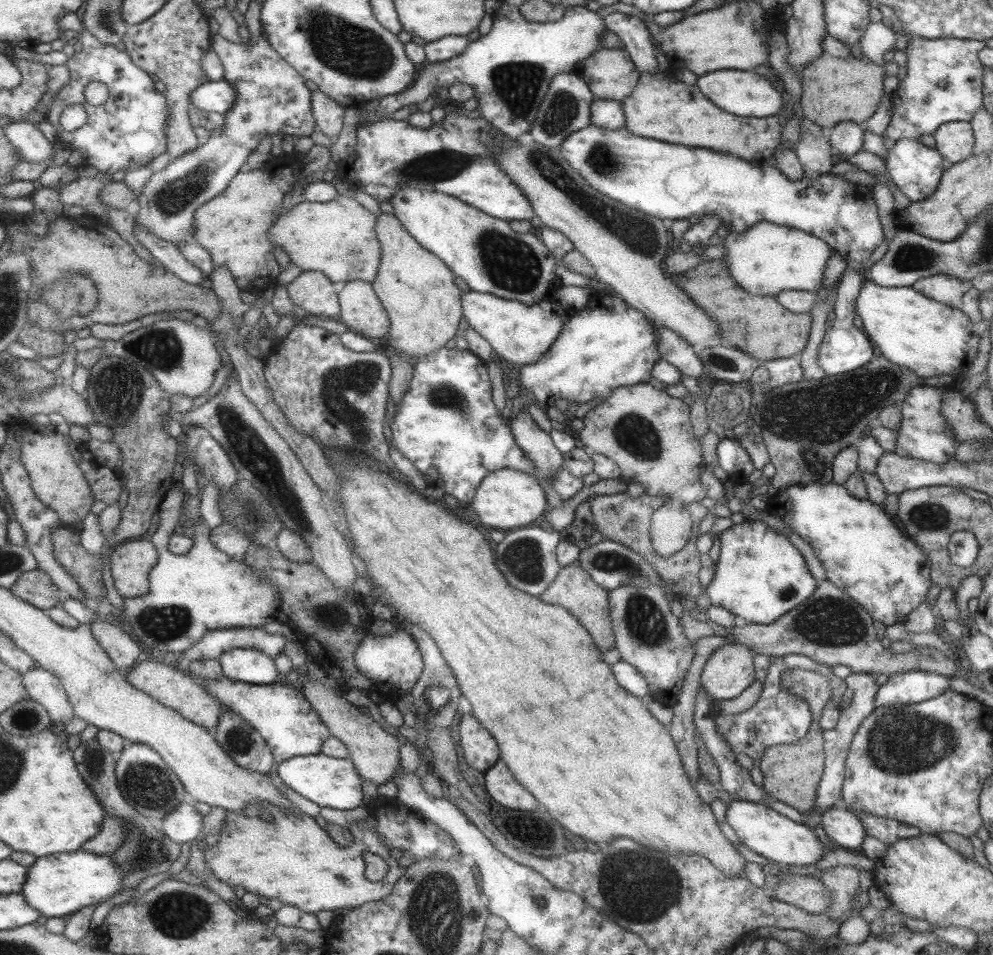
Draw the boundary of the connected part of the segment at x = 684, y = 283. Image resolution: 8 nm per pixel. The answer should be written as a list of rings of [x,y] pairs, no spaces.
[[[721,260],[700,261],[685,272],[671,273],[667,276],[683,292],[686,292],[697,307],[703,309],[717,323],[718,334],[720,334],[722,343],[729,342],[726,344],[727,346],[742,350],[749,356],[756,358],[760,363],[798,355],[808,341],[812,322],[811,313],[793,314],[793,312],[782,308],[774,296],[749,294],[728,275],[726,264]]]

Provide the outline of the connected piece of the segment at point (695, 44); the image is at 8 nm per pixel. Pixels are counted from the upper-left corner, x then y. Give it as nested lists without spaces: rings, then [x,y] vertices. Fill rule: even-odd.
[[[755,1],[729,2],[721,8],[683,18],[665,28],[653,21],[653,15],[646,15],[644,25],[656,49],[667,58],[679,58],[685,62],[687,70],[701,76],[711,70],[753,70],[759,64],[765,64],[768,60],[765,48],[768,47],[763,42],[766,38],[763,34],[764,16],[765,12]]]

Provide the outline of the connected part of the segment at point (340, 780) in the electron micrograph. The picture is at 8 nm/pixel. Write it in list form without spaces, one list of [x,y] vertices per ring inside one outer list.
[[[320,752],[292,756],[276,764],[275,772],[285,787],[315,803],[320,808],[351,810],[351,808],[364,805],[361,790],[362,778],[357,774],[349,757],[333,758]]]

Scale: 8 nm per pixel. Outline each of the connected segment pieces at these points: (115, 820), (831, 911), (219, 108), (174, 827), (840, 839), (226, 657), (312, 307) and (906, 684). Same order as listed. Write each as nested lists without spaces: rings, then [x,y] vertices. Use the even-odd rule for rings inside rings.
[[[117,816],[105,817],[100,833],[84,844],[83,850],[97,854],[113,855],[126,837],[124,820]]]
[[[835,865],[823,870],[823,874],[817,872],[815,875],[830,892],[832,898],[832,903],[822,913],[841,924],[852,909],[849,904],[851,897],[859,890],[857,869]]]
[[[205,80],[191,93],[191,102],[203,112],[224,114],[234,103],[234,90],[226,80]]]
[[[183,802],[175,811],[167,815],[161,826],[175,842],[184,843],[197,840],[203,828],[203,816],[193,804]]]
[[[836,805],[822,812],[816,818],[834,846],[859,851],[866,832],[859,818],[853,813]]]
[[[232,648],[218,659],[222,676],[246,684],[271,685],[278,672],[273,658],[252,648]]]
[[[301,271],[285,288],[290,301],[306,311],[308,317],[337,318],[340,315],[333,282],[322,272]]]
[[[921,670],[888,675],[873,698],[875,708],[931,700],[949,688],[950,678]]]

